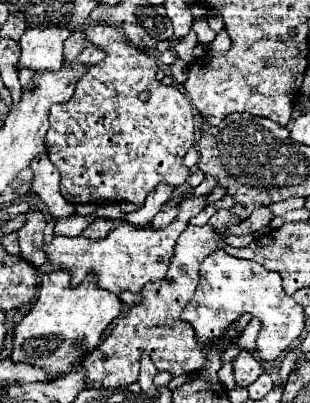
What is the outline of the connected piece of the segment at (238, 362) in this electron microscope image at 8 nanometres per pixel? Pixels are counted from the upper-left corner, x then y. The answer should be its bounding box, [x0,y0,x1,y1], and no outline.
[232,351,264,387]

